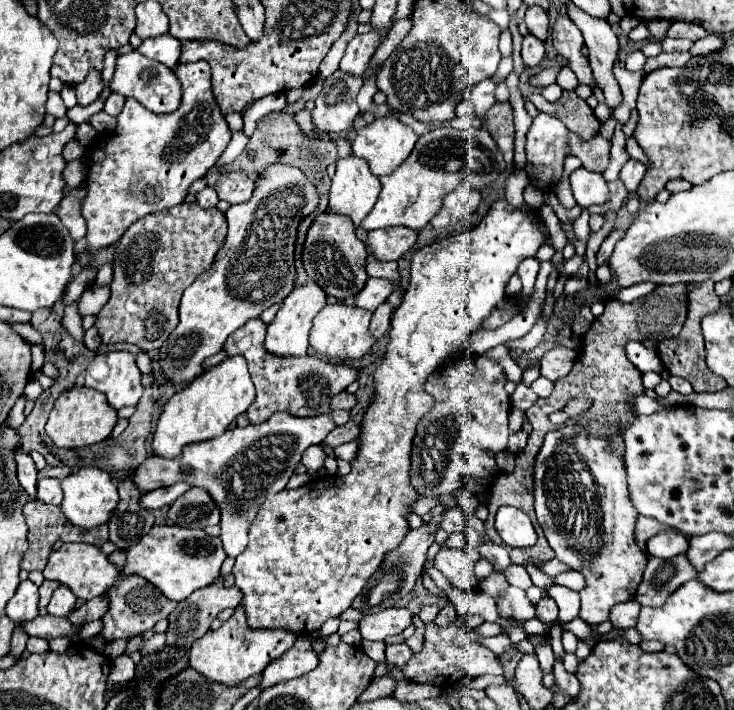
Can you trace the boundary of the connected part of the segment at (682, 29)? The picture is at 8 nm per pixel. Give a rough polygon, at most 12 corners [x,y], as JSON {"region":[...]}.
{"region":[[673,22],[669,38],[699,40],[709,32],[693,22]]}

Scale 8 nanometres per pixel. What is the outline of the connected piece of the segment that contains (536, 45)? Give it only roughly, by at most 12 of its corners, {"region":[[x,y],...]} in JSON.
{"region":[[533,34],[523,38],[521,56],[525,66],[537,66],[545,46]]}

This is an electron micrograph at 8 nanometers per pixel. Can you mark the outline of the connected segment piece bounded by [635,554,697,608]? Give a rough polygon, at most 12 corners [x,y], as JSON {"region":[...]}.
{"region":[[683,556],[649,558],[635,592],[641,606],[663,606],[687,580],[697,578]]}

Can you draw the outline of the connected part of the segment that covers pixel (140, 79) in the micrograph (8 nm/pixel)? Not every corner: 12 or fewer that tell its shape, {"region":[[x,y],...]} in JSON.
{"region":[[137,50],[117,58],[109,88],[157,114],[183,94],[173,70]]}

